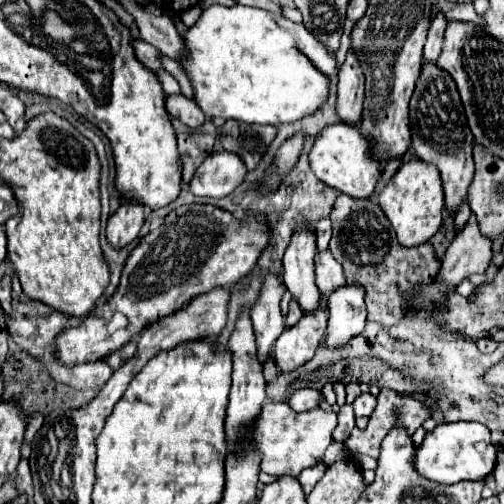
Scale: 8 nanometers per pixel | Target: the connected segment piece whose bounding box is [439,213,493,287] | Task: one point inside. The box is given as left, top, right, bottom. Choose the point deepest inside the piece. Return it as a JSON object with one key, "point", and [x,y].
{"point":[470,252]}

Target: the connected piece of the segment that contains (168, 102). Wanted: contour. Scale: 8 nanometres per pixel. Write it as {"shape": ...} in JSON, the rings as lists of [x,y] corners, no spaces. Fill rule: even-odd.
{"shape":[[[169,95],[165,99],[165,107],[171,117],[181,119],[181,123],[187,127],[199,127],[205,123],[205,115],[193,99],[187,99],[183,95]]]}

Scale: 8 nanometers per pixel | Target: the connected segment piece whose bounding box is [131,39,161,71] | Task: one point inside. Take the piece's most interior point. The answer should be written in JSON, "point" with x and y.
{"point":[144,52]}

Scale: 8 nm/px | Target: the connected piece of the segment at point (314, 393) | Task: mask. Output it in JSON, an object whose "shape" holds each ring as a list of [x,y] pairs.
{"shape":[[[305,387],[305,389],[297,389],[297,391],[291,393],[291,397],[287,399],[289,407],[291,407],[293,411],[297,411],[297,413],[315,409],[315,407],[319,407],[321,401],[323,401],[321,391],[319,391],[319,389],[309,389],[309,387]]]}

